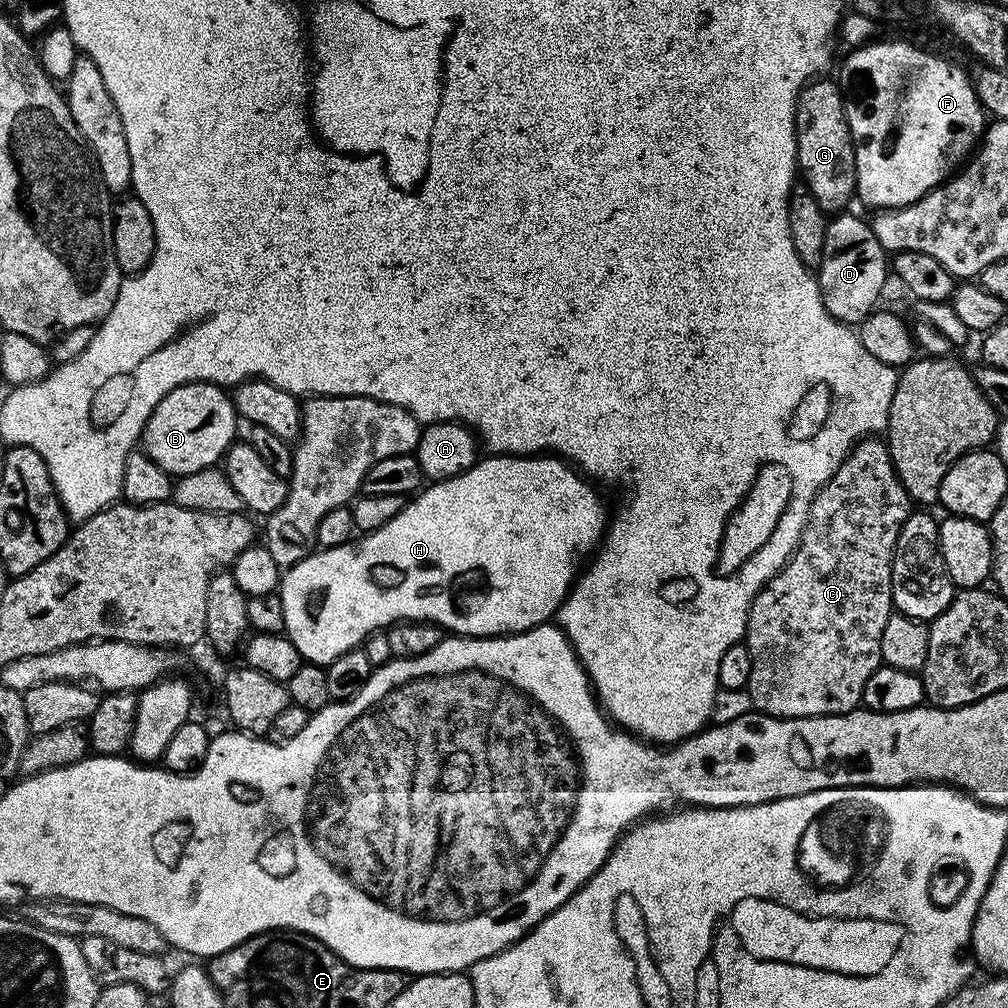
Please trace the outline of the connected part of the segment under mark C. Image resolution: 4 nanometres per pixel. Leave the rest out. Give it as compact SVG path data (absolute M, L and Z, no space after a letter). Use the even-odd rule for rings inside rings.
M864 438L861 439L856 445L853 446L851 452L849 452L848 457L842 462L842 466L838 466L838 470L830 477L829 480L821 486L820 492L814 498L814 502L810 506L808 511L808 521L804 527L804 531L800 534L800 541L798 546L792 552L792 556L785 563L783 568L780 569L778 574L774 574L768 579L768 583L764 585L764 588L756 597L754 602L750 606L748 611L748 631L746 633L746 643L748 649L750 650L750 682L748 683L747 691L752 699L752 707L757 712L764 712L767 716L777 716L780 720L793 720L794 718L810 718L811 716L842 716L845 712L855 712L861 707L862 701L864 699L864 691L866 690L866 682L870 678L870 674L874 674L874 670L878 670L882 666L882 661L880 655L882 654L882 630L886 626L886 622L892 616L894 611L894 605L892 603L892 555L896 549L896 543L898 542L898 534L902 530L902 526L906 522L906 518L913 511L914 502L906 494L906 490L902 486L902 482L898 478L898 474L894 470L892 465L892 459L888 453L887 443L880 438Z

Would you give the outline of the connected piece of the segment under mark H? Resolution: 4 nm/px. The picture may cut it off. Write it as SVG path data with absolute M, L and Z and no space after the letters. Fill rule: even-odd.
M488 454L485 457L485 460L484 457L477 459L472 468L460 476L429 483L423 491L413 495L405 503L404 509L394 518L390 518L390 522L386 522L386 526L361 535L360 541L357 539L355 543L349 542L342 546L313 550L309 556L302 558L302 562L298 562L283 573L282 595L284 597L286 635L288 639L298 642L301 657L307 663L326 666L330 662L334 662L334 658L346 654L346 650L361 647L373 632L387 630L392 625L405 620L422 620L429 624L436 624L444 629L445 633L457 636L487 638L528 632L540 624L549 623L555 617L556 613L560 611L561 602L565 600L572 585L575 584L582 565L597 551L606 531L604 504L600 501L599 494L591 488L593 485L581 473L573 465L555 455L502 456Z

